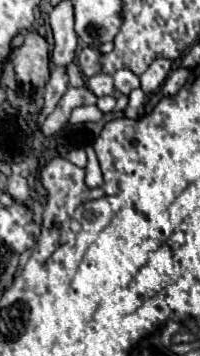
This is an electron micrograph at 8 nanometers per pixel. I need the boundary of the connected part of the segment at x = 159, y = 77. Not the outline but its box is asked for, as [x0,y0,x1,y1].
[139,58,171,94]

